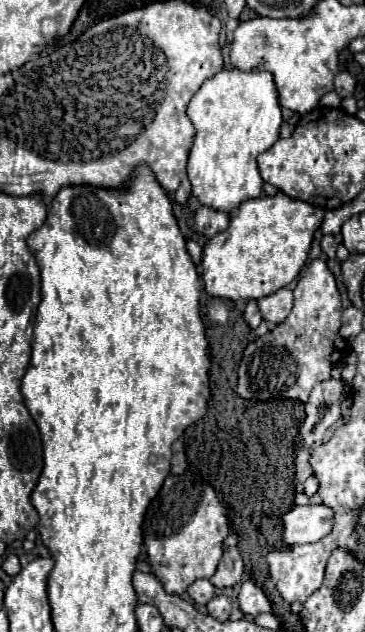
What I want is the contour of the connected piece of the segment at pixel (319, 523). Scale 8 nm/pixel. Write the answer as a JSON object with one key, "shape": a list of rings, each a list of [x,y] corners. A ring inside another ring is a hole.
{"shape":[[[324,505],[294,507],[282,517],[284,543],[296,545],[320,541],[324,535],[328,535],[328,531],[332,531],[332,515],[334,511]]]}

